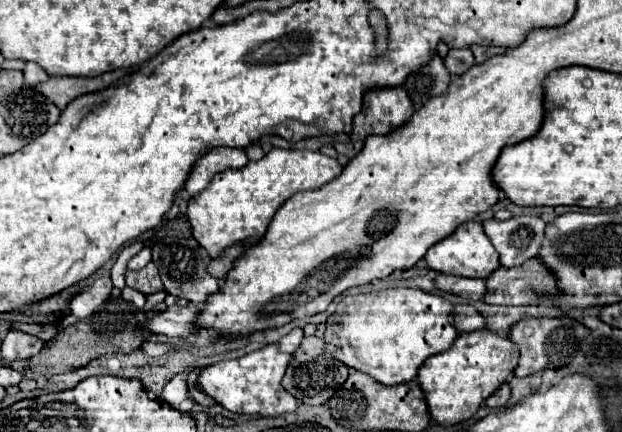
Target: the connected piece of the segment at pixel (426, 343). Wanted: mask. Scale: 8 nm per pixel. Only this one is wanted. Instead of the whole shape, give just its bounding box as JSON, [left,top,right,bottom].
[326,288,458,384]

